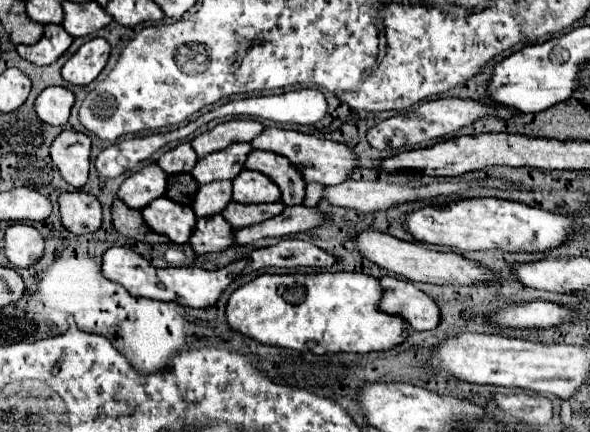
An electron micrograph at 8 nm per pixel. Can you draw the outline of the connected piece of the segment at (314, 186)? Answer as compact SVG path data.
M309 183L309 185L307 185L307 197L305 197L303 203L315 207L315 205L323 199L323 187L325 187L325 185L321 185L321 183Z

